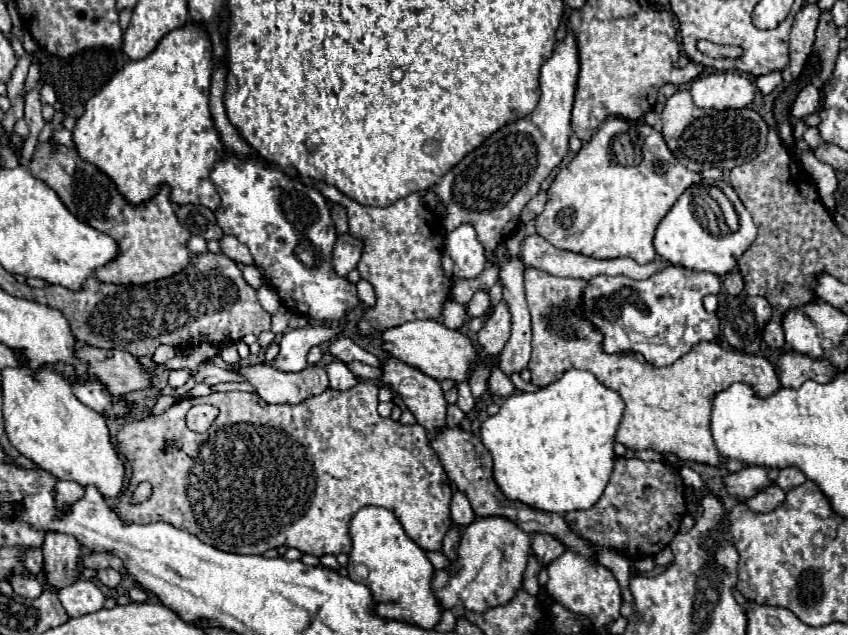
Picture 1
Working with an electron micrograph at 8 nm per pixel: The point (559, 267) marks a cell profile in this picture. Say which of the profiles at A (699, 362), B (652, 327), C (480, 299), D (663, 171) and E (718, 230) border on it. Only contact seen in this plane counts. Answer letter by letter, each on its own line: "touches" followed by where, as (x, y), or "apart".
A: touches (555, 275)
B: touches (630, 277)
C: apart
D: touches (589, 255)
E: touches (665, 260)

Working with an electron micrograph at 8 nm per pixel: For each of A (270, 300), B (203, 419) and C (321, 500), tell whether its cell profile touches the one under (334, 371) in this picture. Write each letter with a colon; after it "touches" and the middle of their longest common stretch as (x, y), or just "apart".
A: apart
B: apart
C: touches (343, 389)

